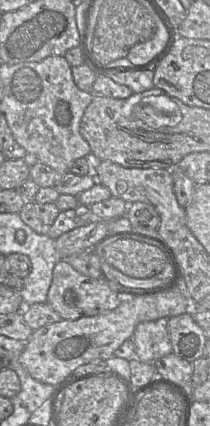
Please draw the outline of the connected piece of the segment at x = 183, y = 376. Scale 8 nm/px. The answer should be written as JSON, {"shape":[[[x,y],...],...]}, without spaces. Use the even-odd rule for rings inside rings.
{"shape":[[[171,352],[155,361],[154,365],[157,370],[155,378],[176,387],[186,397],[189,396],[194,387],[191,382],[192,363],[179,358]]]}

